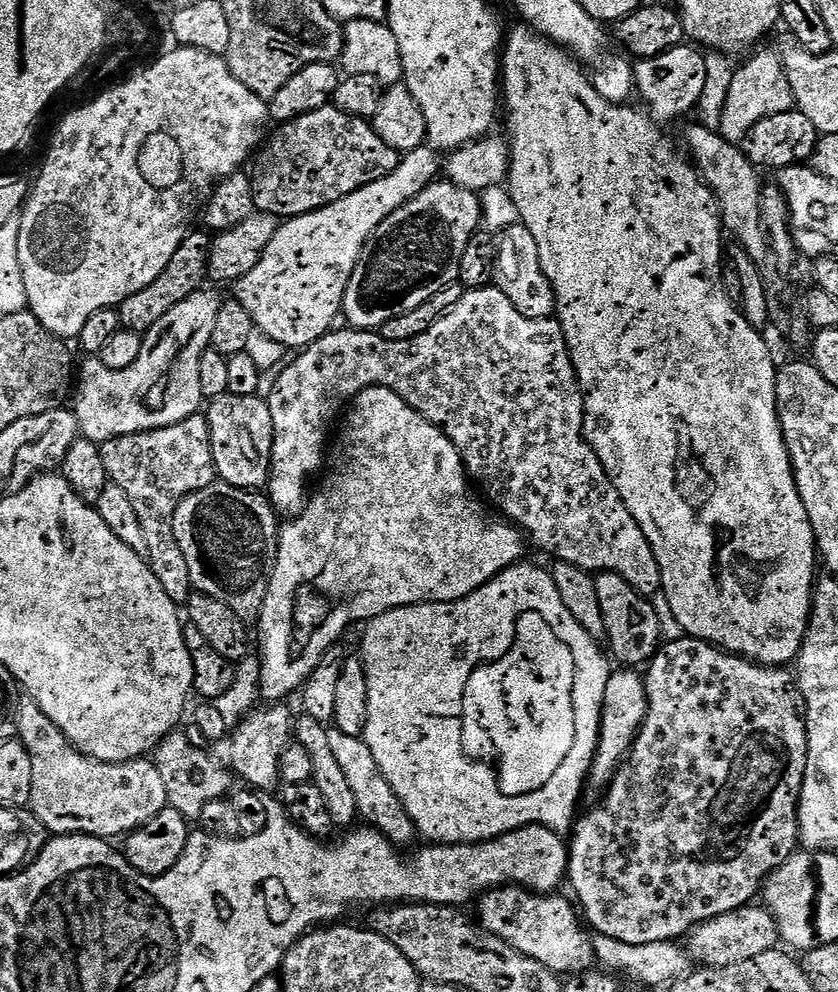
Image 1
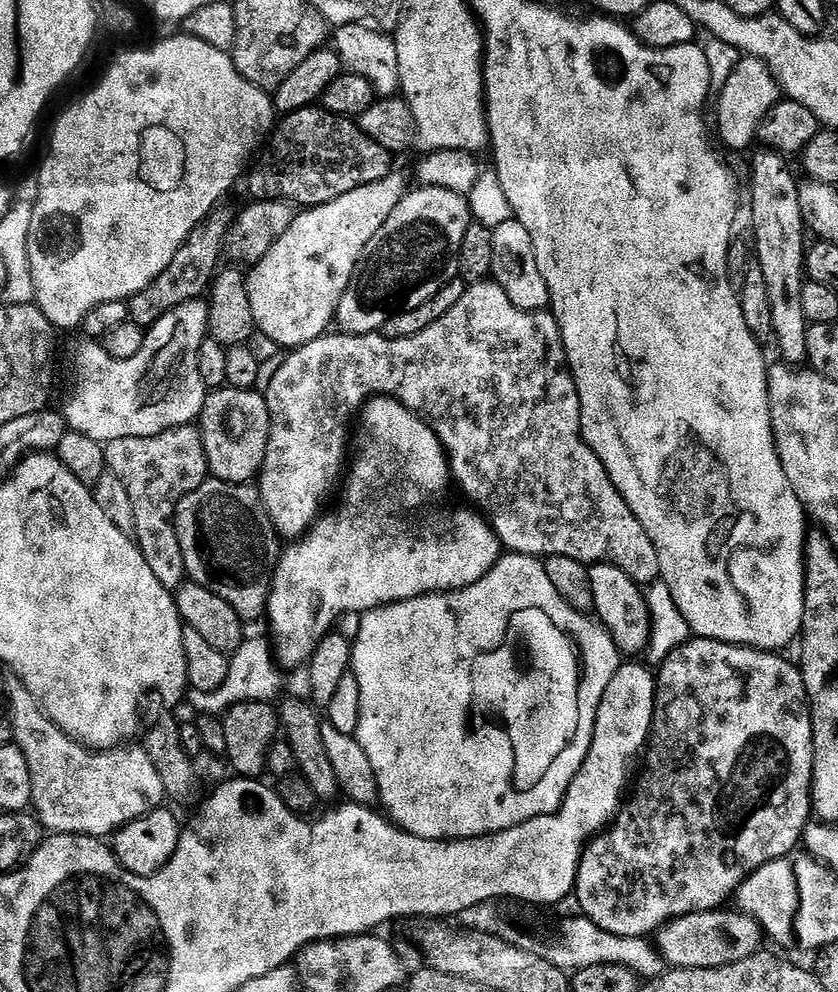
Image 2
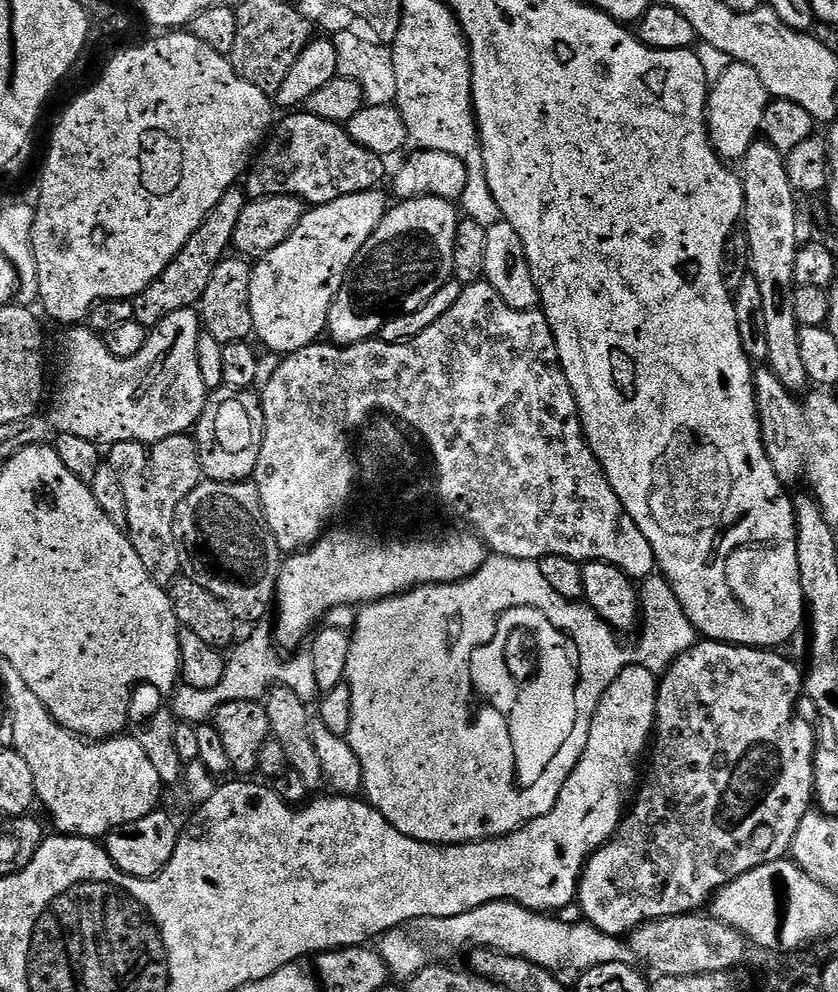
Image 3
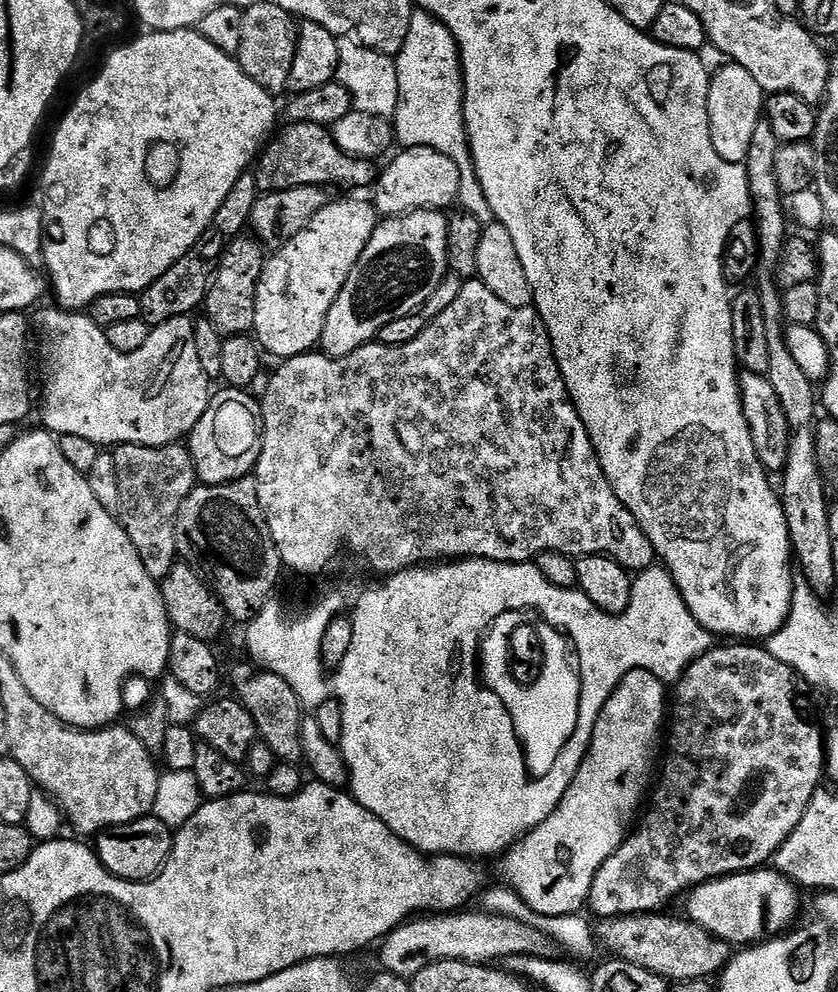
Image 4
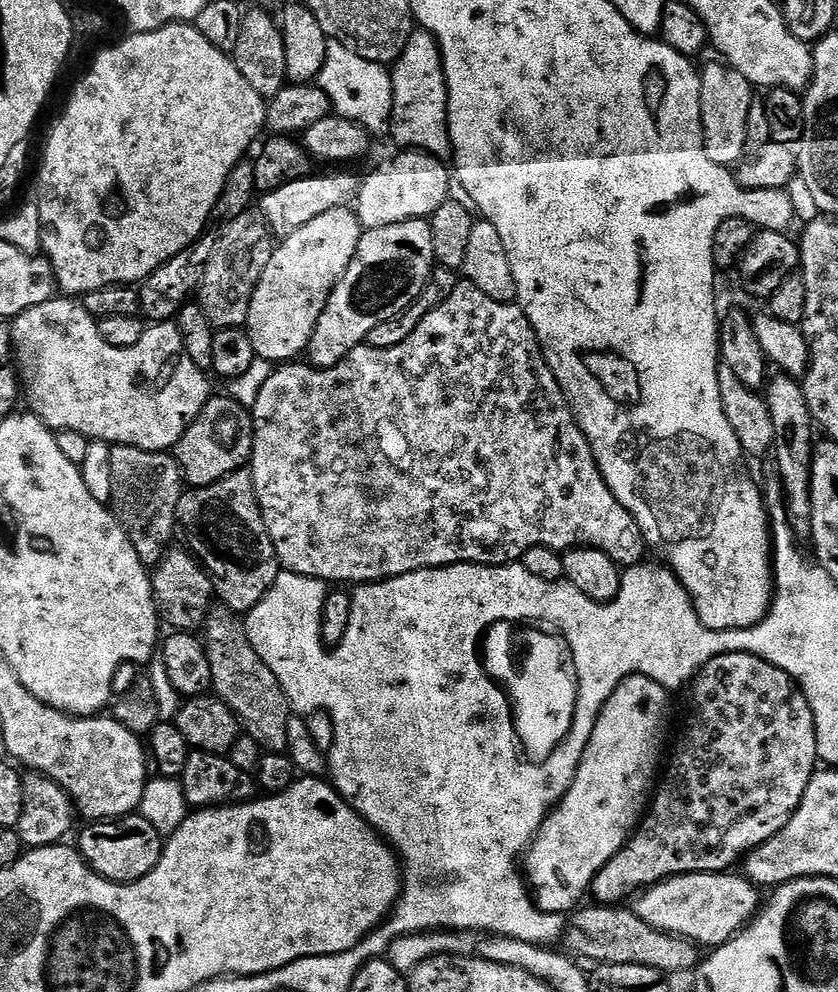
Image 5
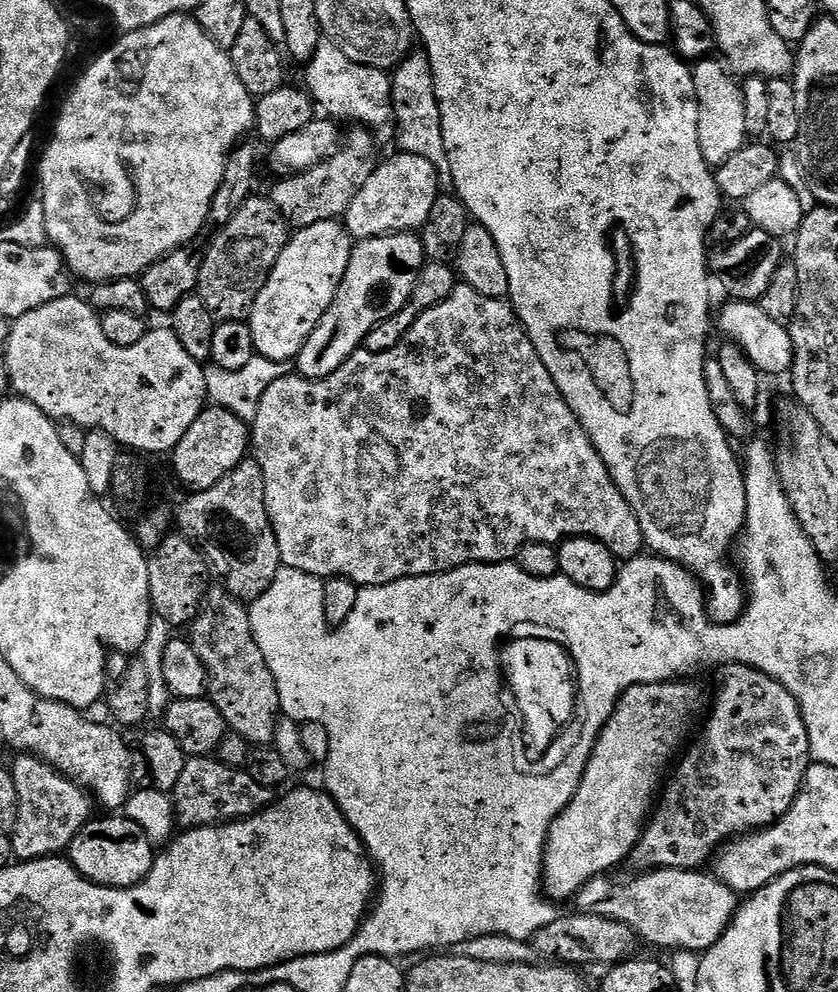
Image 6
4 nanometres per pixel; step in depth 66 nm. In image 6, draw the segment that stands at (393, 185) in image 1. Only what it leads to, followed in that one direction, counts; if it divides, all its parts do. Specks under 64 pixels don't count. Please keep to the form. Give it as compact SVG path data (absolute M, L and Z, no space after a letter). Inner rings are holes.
M340 220L314 222L314 226L306 226L291 233L288 245L284 247L278 262L273 266L266 286L262 286L254 302L254 310L246 321L250 326L250 334L254 334L257 356L264 356L267 360L295 361L306 338L310 338L318 322L322 322L326 310L330 310L338 294L338 286L346 274L346 266L352 257L353 247L354 241Z

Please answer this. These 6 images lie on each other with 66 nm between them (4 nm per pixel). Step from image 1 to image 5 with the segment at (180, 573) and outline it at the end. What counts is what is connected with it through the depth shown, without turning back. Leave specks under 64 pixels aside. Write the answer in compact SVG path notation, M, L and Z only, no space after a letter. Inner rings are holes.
M117 444L110 454L110 471L114 486L110 511L122 526L126 538L130 538L130 546L134 546L134 550L138 550L138 558L142 558L145 566L155 566L173 547L172 536L174 540L178 532L176 511L178 502L186 491L184 472L180 469L180 463L176 461L175 455L171 451L151 452L141 448L131 448L125 444Z

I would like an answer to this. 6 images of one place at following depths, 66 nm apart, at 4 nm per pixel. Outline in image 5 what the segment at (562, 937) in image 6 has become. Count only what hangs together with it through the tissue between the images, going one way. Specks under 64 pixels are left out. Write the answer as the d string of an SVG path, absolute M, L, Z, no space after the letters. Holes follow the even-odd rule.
M581 907L571 917L573 920L570 920L570 927L566 932L569 953L575 954L577 957L585 956L588 960L596 960L597 965L650 966L665 974L688 971L691 973L697 967L698 956L696 960L696 952L698 952L698 948L692 941L683 940L680 936L672 936L669 932L660 932L654 926L642 922L642 918L638 918L638 914L631 907L591 907Z

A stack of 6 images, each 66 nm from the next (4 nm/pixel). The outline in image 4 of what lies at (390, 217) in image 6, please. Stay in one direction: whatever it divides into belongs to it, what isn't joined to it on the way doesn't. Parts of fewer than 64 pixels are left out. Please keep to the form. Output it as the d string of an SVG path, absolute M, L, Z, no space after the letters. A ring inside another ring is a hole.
M404 148L379 173L374 207L381 217L405 216L419 208L448 210L460 195L460 171L449 156L433 148Z

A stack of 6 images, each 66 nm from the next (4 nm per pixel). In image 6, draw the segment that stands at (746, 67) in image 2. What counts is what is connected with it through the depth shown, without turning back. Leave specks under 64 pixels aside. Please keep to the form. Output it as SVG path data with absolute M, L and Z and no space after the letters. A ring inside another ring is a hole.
M716 58L699 61L692 68L692 77L698 102L698 142L702 146L704 161L710 166L718 166L726 162L730 154L743 148L749 139L746 132L743 90L737 77Z

